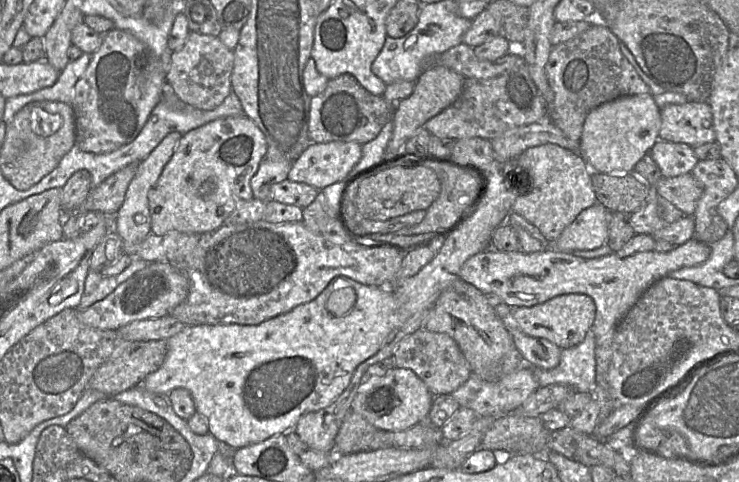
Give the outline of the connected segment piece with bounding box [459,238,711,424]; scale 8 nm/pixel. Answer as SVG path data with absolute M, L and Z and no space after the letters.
M695 238L688 240L682 245L676 246L669 252L657 252L653 250L639 252L628 257L620 257L617 253L612 253L594 259L585 259L572 253L555 250L551 247L535 253L525 253L522 250L502 252L492 247L488 247L469 257L464 262L459 273L459 278L474 285L483 294L497 294L511 307L530 307L542 304L556 296L573 293L586 294L593 299L596 305L596 315L591 331L595 336L596 376L592 394L593 399L599 406L598 424L600 424L608 418L613 411L608 375L612 360L612 343L617 327L641 295L652 284L674 270L702 264L708 259L710 254L710 246Z

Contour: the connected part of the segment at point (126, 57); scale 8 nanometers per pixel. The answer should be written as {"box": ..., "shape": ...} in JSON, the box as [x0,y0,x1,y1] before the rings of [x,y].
{"box":[71,28,166,154],"shape":[[[116,28],[105,33],[101,46],[91,54],[85,72],[74,86],[75,97],[71,107],[76,123],[75,146],[84,152],[105,154],[132,142],[161,101],[166,82],[166,71],[160,58],[147,44],[129,32]]]}

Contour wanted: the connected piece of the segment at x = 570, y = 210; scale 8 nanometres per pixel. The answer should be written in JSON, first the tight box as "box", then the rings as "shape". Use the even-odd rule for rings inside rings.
{"box":[512,143,597,242],"shape":[[[547,143],[527,149],[516,158],[516,162],[522,168],[528,170],[530,181],[526,193],[514,199],[512,211],[518,213],[539,229],[549,242],[554,242],[583,210],[597,203],[591,182],[592,170],[580,153],[557,144]]]}

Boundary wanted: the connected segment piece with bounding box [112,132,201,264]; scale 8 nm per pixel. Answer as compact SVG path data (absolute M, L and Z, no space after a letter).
M178 132L169 133L145 159L138 163L136 175L128 186L124 201L112 216L115 220L116 232L122 240L123 253L133 258L140 258L148 262L165 261L174 264L193 250L200 240L201 235L192 233L170 231L161 236L151 233L148 193L156 185L165 165L171 159L180 137L181 134Z

